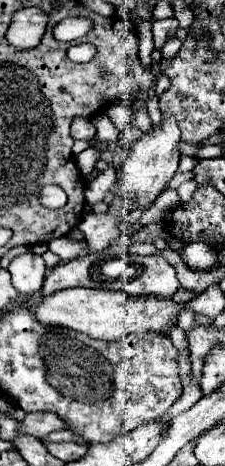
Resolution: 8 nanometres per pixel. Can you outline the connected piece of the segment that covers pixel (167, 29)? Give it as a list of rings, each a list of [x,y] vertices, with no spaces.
[[[171,16],[171,18],[163,18],[163,20],[155,20],[153,22],[153,38],[155,38],[155,48],[163,48],[163,44],[165,44],[165,40],[167,38],[171,38],[171,36],[175,36],[175,32],[177,32],[177,28],[179,28],[179,22],[177,22],[177,18],[175,16]]]

